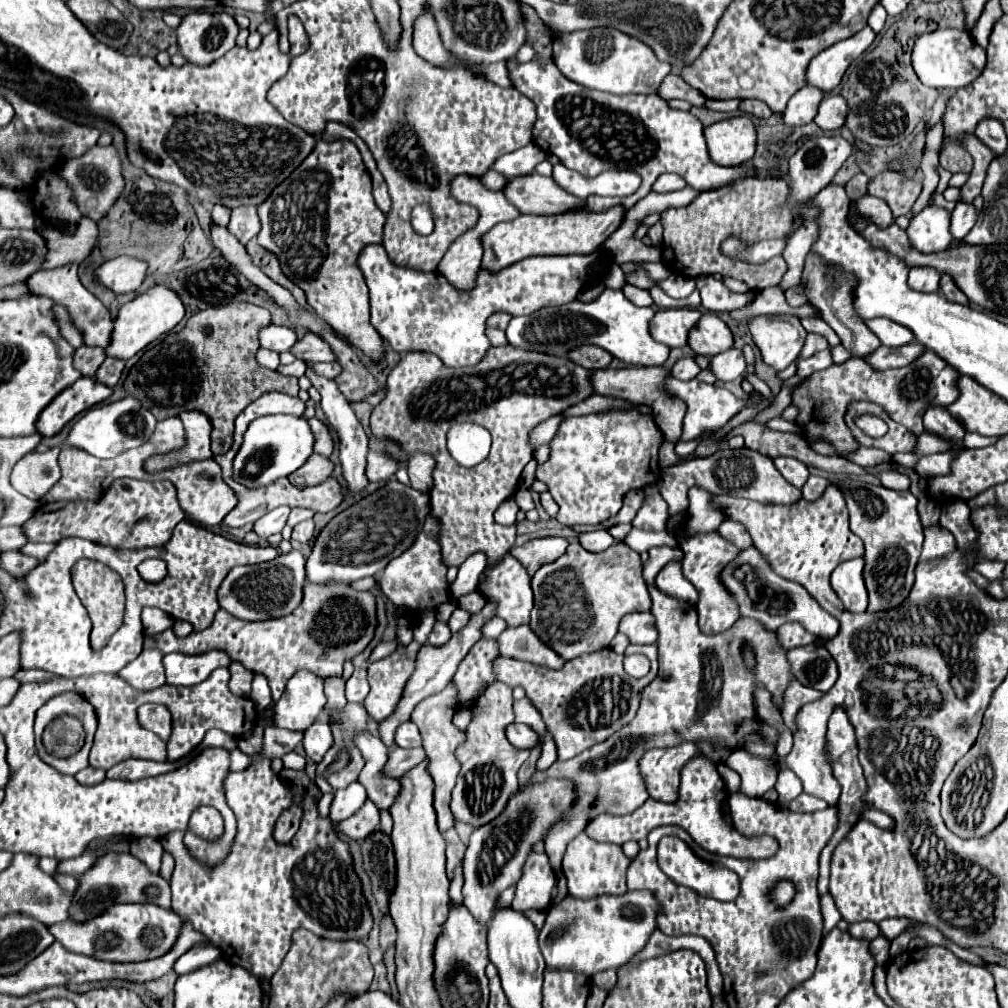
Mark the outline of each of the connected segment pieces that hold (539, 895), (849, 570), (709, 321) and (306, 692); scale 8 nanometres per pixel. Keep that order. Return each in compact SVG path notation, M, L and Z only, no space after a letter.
M531 852L525 860L521 880L517 882L517 892L513 898L513 908L517 910L545 910L551 900L551 890L555 886L555 874L543 852Z
M863 558L839 564L831 574L831 586L847 612L865 612L867 590L863 584Z
M705 312L689 332L689 346L695 354L711 358L719 352L729 350L733 346L733 336L727 324L717 314Z
M309 670L295 672L275 704L275 726L307 730L325 704L323 680Z

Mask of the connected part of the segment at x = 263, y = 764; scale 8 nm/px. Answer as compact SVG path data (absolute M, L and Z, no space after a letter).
M253 726L239 738L239 750L253 756L253 764L225 778L227 804L237 818L235 846L225 862L213 868L199 864L189 856L179 832L163 836L161 846L175 858L173 910L209 936L229 964L243 966L257 980L269 982L289 952L293 930L307 928L329 940L361 940L369 934L373 918L361 896L347 844L333 834L329 818L317 816L311 798L303 802L305 818L293 840L289 844L273 840L273 824L293 798L271 770L271 762L261 756L261 740L263 726Z

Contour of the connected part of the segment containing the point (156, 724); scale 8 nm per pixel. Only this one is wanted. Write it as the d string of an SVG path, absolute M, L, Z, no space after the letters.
M146 703L139 706L137 720L143 728L155 732L161 740L167 740L171 734L171 714L164 705Z

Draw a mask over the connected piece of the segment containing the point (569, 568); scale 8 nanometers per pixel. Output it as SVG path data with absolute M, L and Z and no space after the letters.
M573 542L569 544L569 548L565 550L561 558L539 568L539 572L531 578L531 588L533 588L535 604L533 604L529 628L537 634L537 638L543 644L553 648L565 660L607 648L611 638L617 634L621 616L629 612L649 612L651 610L651 596L641 578L641 558L637 552L633 552L623 542L607 548L601 554L587 552L581 544Z

